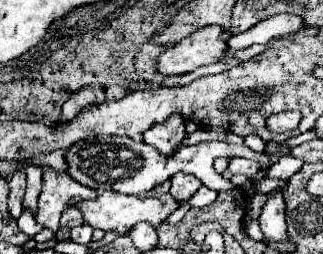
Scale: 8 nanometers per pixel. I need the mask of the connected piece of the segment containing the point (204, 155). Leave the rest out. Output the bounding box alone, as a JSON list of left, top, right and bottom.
[66,135,268,195]

